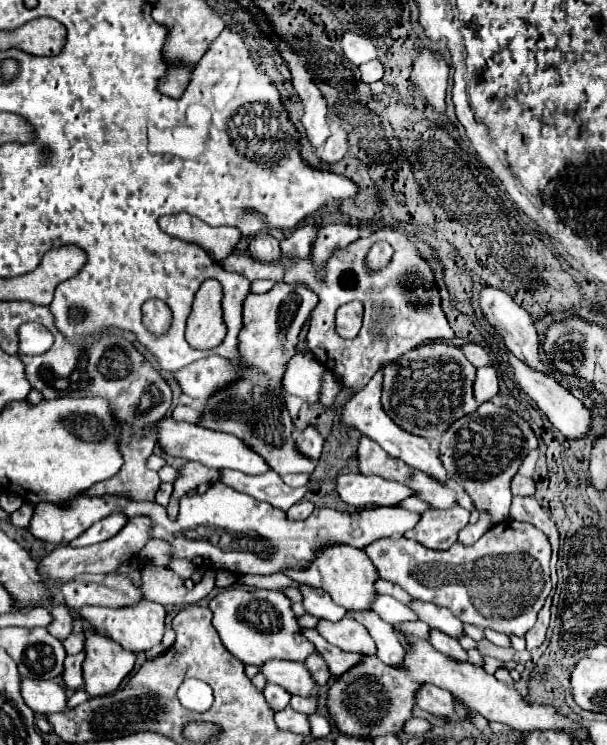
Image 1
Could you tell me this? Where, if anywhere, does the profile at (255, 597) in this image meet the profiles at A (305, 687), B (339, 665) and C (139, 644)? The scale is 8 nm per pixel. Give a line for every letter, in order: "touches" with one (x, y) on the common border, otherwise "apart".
A: touches (281, 659)
B: touches (307, 639)
C: apart

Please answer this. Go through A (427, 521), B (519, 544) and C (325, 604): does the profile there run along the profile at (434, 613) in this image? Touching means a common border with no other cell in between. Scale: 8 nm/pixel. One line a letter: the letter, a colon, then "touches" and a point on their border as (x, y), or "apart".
A: apart
B: touches (441, 606)
C: apart

